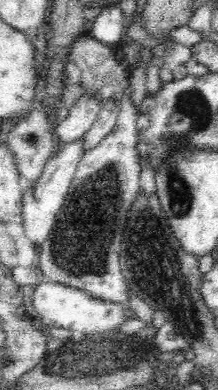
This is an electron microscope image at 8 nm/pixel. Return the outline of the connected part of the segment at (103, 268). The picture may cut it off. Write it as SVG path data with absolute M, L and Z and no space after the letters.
M129 86L114 129L98 147L83 153L64 206L36 257L42 280L73 287L104 303L119 306L128 320L137 319L138 315L130 305L131 289L122 276L118 255L120 235L126 225L126 215L136 199L141 173L140 152L136 148L140 141L136 128L138 112L132 104L130 92Z

